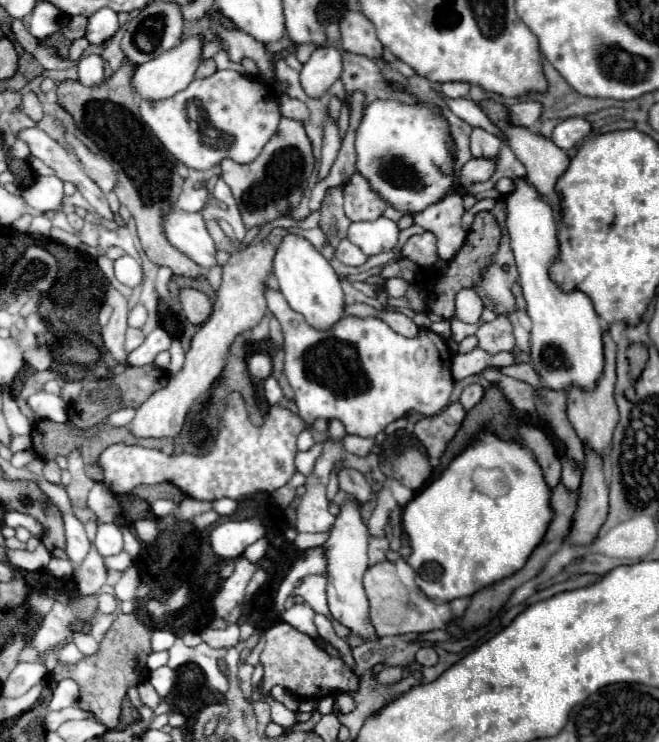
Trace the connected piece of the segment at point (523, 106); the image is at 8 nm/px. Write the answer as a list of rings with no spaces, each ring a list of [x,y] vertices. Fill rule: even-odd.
[[[519,102],[509,108],[509,122],[515,126],[531,128],[537,124],[541,114],[541,104],[539,102]]]

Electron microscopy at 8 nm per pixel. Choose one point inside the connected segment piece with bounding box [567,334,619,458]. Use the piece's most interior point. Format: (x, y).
(593, 414)

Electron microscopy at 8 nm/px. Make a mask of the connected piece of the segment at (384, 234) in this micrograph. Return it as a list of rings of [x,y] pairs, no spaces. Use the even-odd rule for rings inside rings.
[[[381,216],[371,222],[353,222],[349,226],[347,236],[367,256],[375,256],[379,252],[387,252],[387,250],[395,248],[399,228],[393,220],[387,220]]]

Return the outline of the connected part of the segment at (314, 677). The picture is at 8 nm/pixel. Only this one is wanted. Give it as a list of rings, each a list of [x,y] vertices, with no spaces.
[[[277,622],[265,630],[265,648],[259,656],[259,662],[263,664],[263,678],[257,690],[263,696],[267,696],[275,684],[287,688],[291,694],[303,700],[321,698],[333,692],[351,692],[357,688],[357,676],[347,670],[341,658],[331,658],[323,648],[315,644],[313,638],[295,630],[287,622]]]

